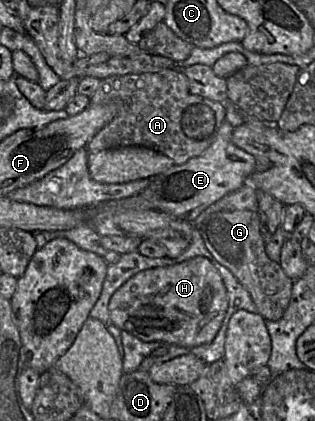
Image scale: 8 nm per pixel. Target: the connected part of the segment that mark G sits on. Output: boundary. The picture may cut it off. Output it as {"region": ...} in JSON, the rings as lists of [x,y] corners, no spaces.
{"region":[[[252,210],[220,211],[195,229],[201,233],[214,260],[229,269],[250,293],[257,313],[267,321],[281,318],[289,305],[296,280],[267,255],[259,213]]]}

